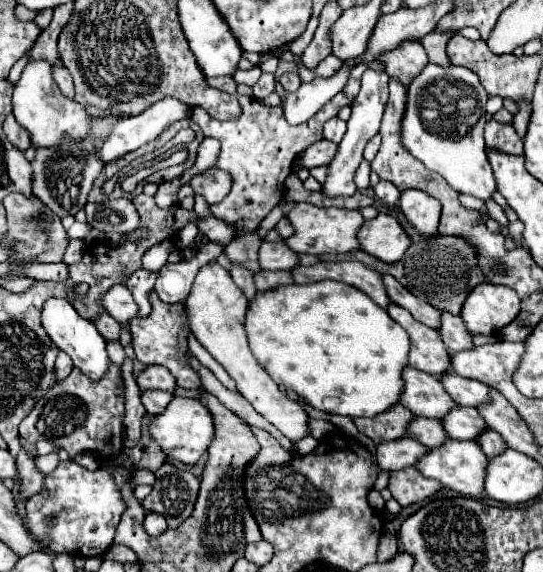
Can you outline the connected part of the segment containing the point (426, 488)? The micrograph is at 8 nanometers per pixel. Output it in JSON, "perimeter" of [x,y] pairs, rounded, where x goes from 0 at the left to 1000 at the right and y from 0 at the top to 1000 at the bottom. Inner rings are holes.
{"perimeter":[[[744,820],[718,827],[715,855],[722,858],[722,869],[737,879],[737,886],[755,886],[788,869],[799,869],[814,855],[814,848],[799,837],[777,834],[766,820]]]}

